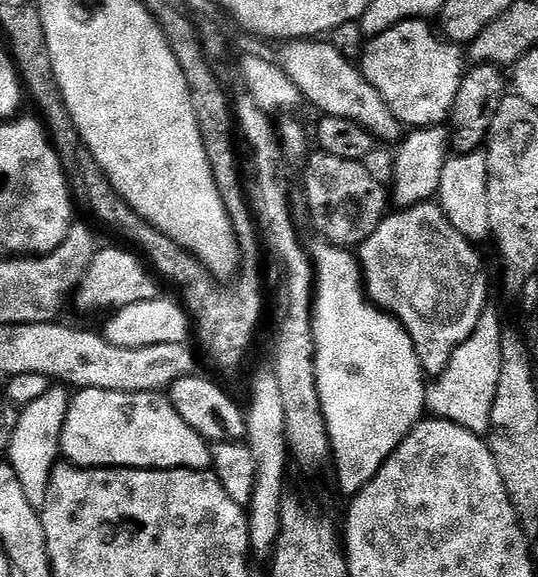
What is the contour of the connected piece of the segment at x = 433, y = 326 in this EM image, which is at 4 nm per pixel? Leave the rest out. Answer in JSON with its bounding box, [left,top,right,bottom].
[359,202,489,375]

